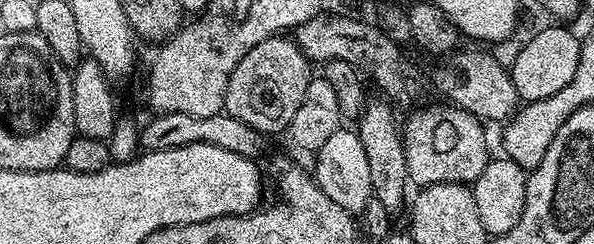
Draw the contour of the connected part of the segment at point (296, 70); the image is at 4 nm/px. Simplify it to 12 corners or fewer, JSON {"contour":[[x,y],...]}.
{"contour":[[285,34],[251,46],[224,111],[284,133],[303,106],[311,61]]}

